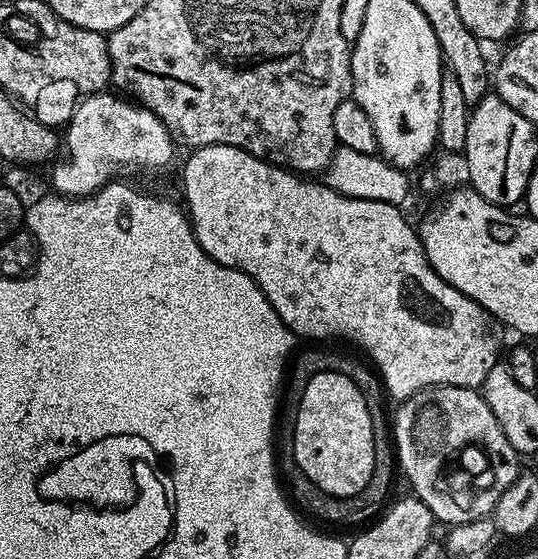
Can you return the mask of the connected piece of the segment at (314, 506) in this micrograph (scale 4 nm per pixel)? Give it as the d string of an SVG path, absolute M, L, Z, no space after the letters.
M319 353L315 357L316 366L323 369L333 369L341 373L346 373L357 383L359 390L365 395L365 403L371 412L373 419L373 431L375 432L375 466L373 467L373 475L371 482L364 487L356 497L334 497L325 491L321 491L321 487L310 484L304 473L296 472L295 478L291 481L291 489L295 492L294 500L299 500L298 508L300 510L308 509L315 517L320 517L323 521L328 521L331 525L359 525L355 527L363 527L372 519L378 518L384 512L385 506L388 504L391 493L391 480L394 479L395 473L397 477L397 454L393 444L393 429L379 412L383 409L383 401L385 402L385 390L381 384L380 378L366 364L355 361L351 365L351 361L343 353Z

